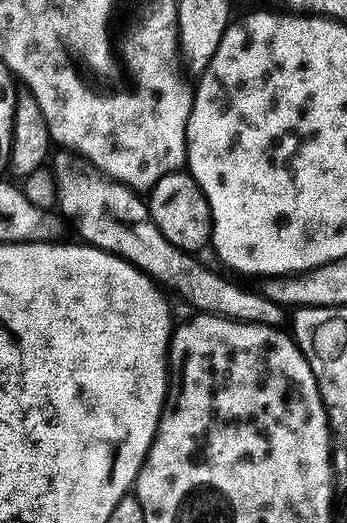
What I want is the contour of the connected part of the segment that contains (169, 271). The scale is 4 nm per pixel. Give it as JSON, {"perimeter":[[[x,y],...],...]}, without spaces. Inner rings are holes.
{"perimeter":[[[58,153],[52,158],[52,171],[58,185],[57,205],[62,206],[63,215],[68,214],[75,218],[79,232],[86,237],[83,239],[89,245],[125,258],[163,285],[166,283],[177,286],[180,293],[190,296],[195,311],[216,314],[219,318],[233,318],[235,322],[257,322],[259,326],[280,328],[287,323],[287,309],[278,302],[270,302],[261,293],[253,294],[252,291],[229,282],[228,279],[201,266],[194,259],[197,257],[172,245],[147,216],[148,210],[143,199],[141,202],[138,199],[141,197],[130,187],[123,186],[121,182],[112,182],[97,172],[85,174],[82,171],[83,163],[73,153]]]}

